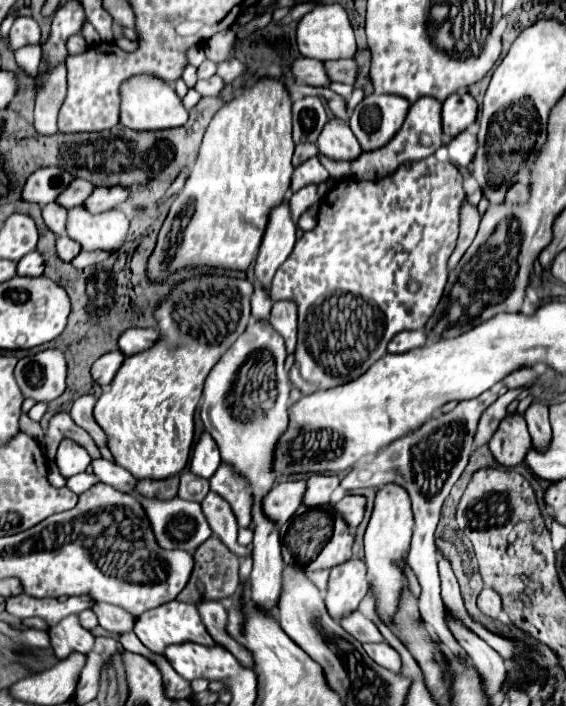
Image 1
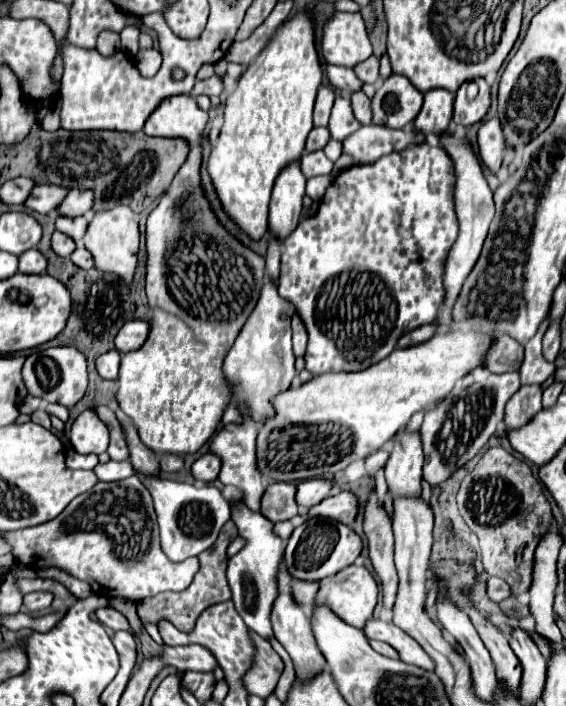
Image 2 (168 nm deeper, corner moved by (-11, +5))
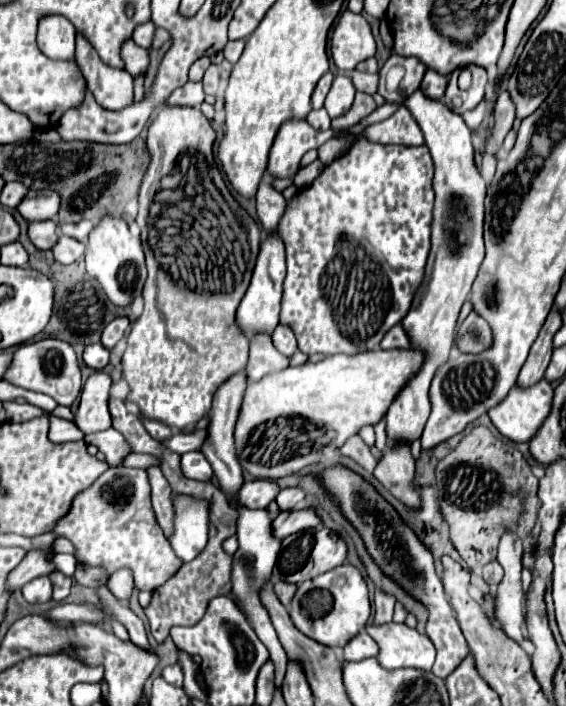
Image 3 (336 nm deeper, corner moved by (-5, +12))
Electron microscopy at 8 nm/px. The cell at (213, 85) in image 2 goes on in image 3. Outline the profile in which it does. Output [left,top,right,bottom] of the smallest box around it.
[168,82,204,106]

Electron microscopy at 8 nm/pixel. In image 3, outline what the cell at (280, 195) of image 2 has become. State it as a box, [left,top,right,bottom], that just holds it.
[266,120,336,182]

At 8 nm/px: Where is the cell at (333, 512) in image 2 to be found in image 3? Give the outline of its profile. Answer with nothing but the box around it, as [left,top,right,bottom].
[274,508,322,538]

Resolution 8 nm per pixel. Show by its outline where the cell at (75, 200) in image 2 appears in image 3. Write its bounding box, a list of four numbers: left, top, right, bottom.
[18,190,60,222]

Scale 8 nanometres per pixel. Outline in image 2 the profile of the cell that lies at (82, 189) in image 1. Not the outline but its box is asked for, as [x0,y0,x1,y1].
[24,185,68,213]

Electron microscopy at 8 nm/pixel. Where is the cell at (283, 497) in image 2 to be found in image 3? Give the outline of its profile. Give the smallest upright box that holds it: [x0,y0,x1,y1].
[238,480,280,508]

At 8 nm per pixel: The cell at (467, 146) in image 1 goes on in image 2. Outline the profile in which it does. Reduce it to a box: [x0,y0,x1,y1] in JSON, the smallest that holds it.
[478,117,504,173]

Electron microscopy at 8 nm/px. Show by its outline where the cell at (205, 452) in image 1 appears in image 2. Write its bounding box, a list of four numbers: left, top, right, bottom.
[192,453,220,483]

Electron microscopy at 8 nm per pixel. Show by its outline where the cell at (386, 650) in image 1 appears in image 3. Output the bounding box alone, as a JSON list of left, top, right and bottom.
[344,632,380,660]

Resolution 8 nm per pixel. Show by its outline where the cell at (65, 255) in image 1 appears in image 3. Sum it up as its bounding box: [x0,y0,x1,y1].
[28,220,58,250]

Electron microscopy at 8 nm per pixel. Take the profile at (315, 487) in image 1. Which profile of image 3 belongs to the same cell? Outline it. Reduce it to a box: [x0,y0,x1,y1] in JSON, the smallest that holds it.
[276,486,306,510]

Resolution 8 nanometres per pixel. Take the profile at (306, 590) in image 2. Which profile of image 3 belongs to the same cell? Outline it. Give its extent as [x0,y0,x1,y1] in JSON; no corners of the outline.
[274,582,298,608]

